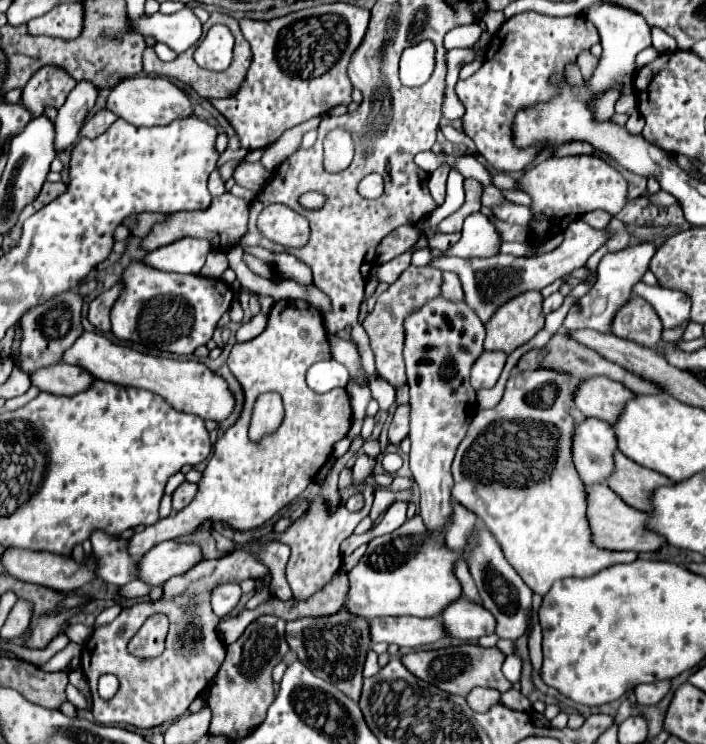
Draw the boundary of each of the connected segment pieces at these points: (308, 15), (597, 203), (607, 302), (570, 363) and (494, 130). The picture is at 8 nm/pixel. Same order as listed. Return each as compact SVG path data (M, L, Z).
M335 2L335 4L321 4L313 8L305 8L285 18L277 18L271 22L261 20L239 20L241 32L245 40L251 44L253 60L243 84L237 92L223 100L211 100L211 104L231 122L235 132L239 134L241 144L247 150L263 150L271 146L285 130L313 118L325 114L329 108L337 104L351 102L351 82L347 78L347 64L355 48L361 44L369 22L369 12L357 8L355 4Z
M565 156L549 158L531 170L527 170L517 186L521 192L531 196L531 238L541 242L543 236L555 236L563 232L573 220L581 218L591 210L605 210L615 216L627 198L627 182L615 166L611 166L603 156Z
M643 242L643 244L627 246L627 248L623 248L619 252L613 252L613 254L605 254L603 260L599 262L599 268L597 268L597 282L593 284L593 288L583 298L579 298L573 304L573 308L569 310L563 326L567 330L593 328L597 332L609 332L615 312L629 300L633 284L639 282L641 276L647 272L655 250L657 248L655 248L653 242Z
M555 334L545 348L531 350L531 352L527 352L523 356L525 358L519 358L519 362L517 362L517 370L521 370L521 372L533 370L533 368L551 368L551 370L557 370L557 372L569 372L569 376L575 376L575 380L579 380L579 378L585 380L585 378L591 378L591 376L609 376L611 380L621 382L633 394L657 394L659 392L659 388L655 388L655 384L651 384L651 380L643 380L643 378L635 376L633 372L627 372L619 364L613 364L613 362L605 360L595 350L581 346L573 338L569 338L567 334Z
M523 12L503 22L493 34L483 66L467 80L457 82L457 96L465 106L463 132L475 142L485 162L499 172L523 170L543 148L515 148L511 138L511 120L519 108L545 102L555 94L549 86L551 74L563 74L565 66L577 58L579 52L589 50L599 42L597 28L581 14L555 18L539 12Z

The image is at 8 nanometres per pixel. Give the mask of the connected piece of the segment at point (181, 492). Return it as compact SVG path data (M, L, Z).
M183 482L175 492L173 492L173 512L179 512L181 508L185 508L197 492L197 484L191 482Z

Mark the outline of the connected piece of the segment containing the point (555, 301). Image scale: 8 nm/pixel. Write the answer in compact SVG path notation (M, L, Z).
M555 292L555 294L551 294L549 298L543 300L543 312L549 314L549 312L557 310L561 304L563 304L563 294L561 292Z

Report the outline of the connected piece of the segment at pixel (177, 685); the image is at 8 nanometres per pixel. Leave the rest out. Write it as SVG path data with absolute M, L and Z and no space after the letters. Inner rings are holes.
M237 550L233 554L227 554L227 556L219 558L219 560L199 562L197 568L191 568L189 574L185 572L183 576L175 576L175 578L171 578L163 584L163 592L165 592L163 600L159 600L159 602L141 602L141 604L135 604L133 608L123 608L123 612L113 622L95 628L93 636L87 640L89 654L83 662L83 674L85 674L85 678L89 682L89 688L91 688L91 694L93 694L93 718L95 718L95 722L103 724L103 726L129 724L129 726L135 726L135 728L155 728L163 722L171 722L171 720L179 718L179 714L183 714L189 708L189 704L209 686L209 682L215 678L215 674L217 674L217 670L219 670L219 666L225 658L225 644L219 640L219 630L217 630L219 618L211 610L209 592L213 590L215 584L221 584L221 582L239 584L245 578L259 578L267 572L269 570L255 556L251 556L245 550ZM153 614L169 616L171 630L167 634L165 650L157 658L133 656L127 650L127 644L137 634L137 630L141 628L141 622L145 622L147 616L153 616ZM103 674L115 674L119 678L119 690L111 700L103 700L97 694L97 680Z

